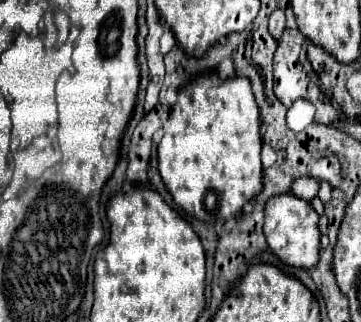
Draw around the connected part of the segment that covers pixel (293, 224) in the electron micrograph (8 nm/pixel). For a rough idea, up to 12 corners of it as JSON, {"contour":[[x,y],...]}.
{"contour":[[293,194],[265,204],[263,234],[289,266],[319,258],[319,214]]}

